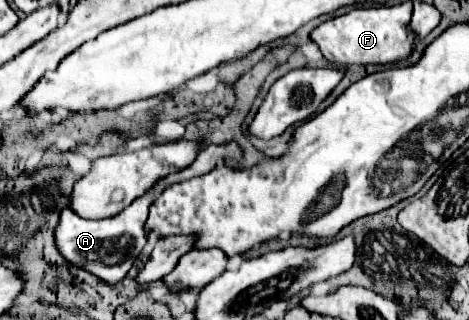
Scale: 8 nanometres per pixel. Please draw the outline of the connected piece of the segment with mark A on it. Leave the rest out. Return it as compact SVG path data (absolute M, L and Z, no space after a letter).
M230 143L224 147L218 145L208 145L200 151L200 155L196 157L196 161L188 167L182 169L182 173L174 173L168 175L166 179L162 179L156 187L152 187L144 197L136 199L130 207L126 207L124 211L120 211L118 215L110 217L110 219L100 219L100 221L90 221L90 219L80 219L78 215L74 215L70 209L62 209L60 213L60 221L54 229L54 243L58 253L62 253L62 257L66 257L66 261L70 265L78 265L80 269L86 269L88 273L94 273L94 277L98 277L100 281L106 281L108 285L114 285L118 281L122 281L128 273L128 269L132 267L132 263L136 261L136 257L140 255L142 247L146 245L146 233L144 233L144 223L148 219L148 207L154 201L156 193L162 193L162 189L170 183L176 181L184 181L190 179L194 175L204 175L210 169L214 169L216 161L222 157L236 157L240 159L240 149Z

